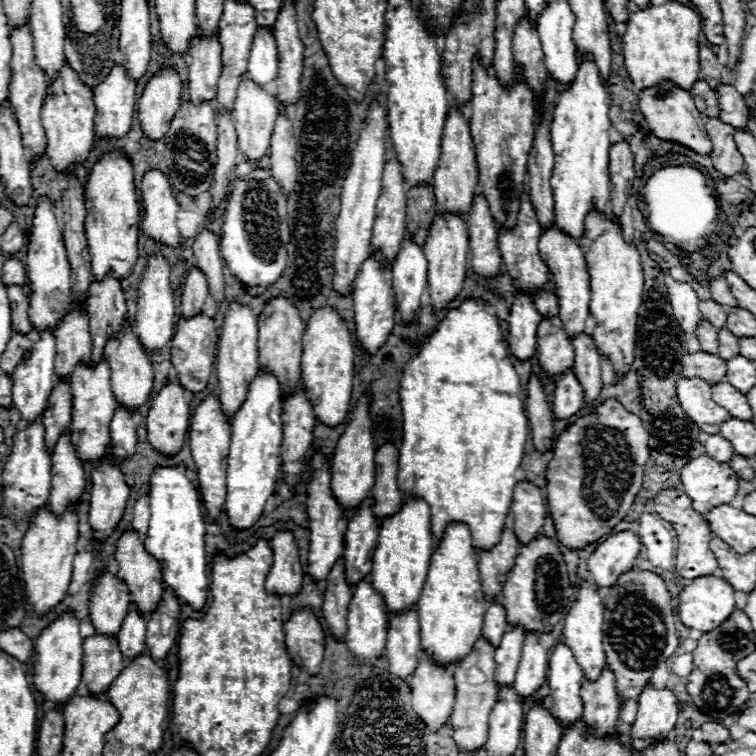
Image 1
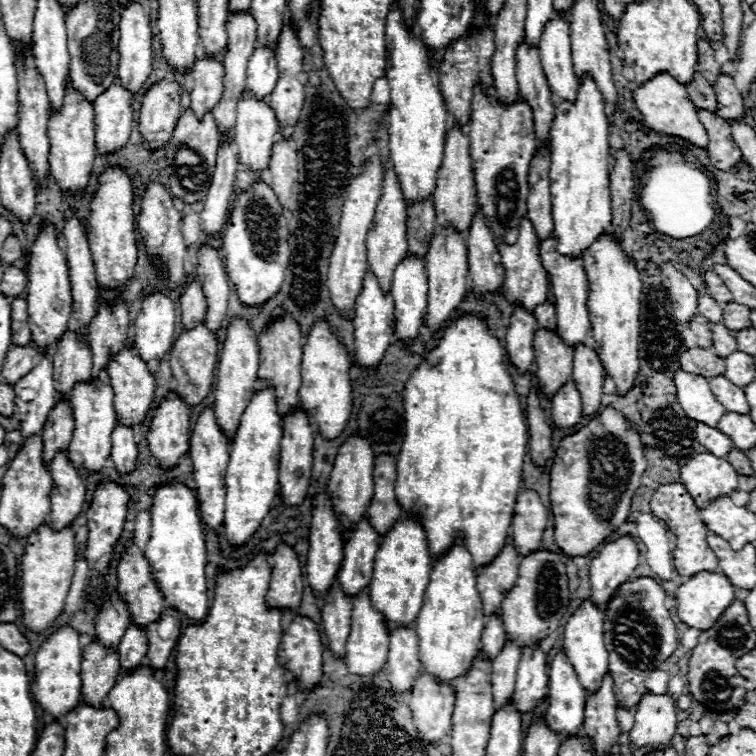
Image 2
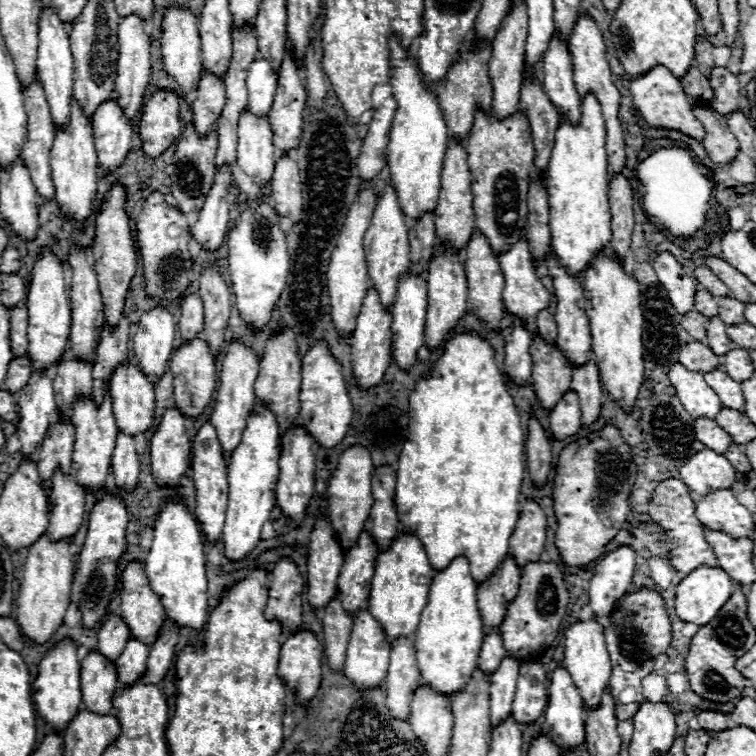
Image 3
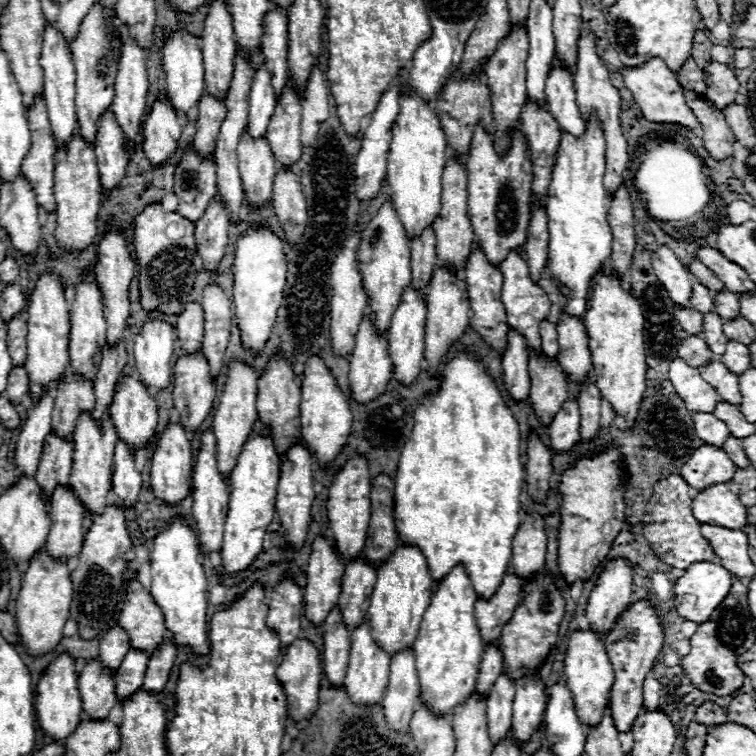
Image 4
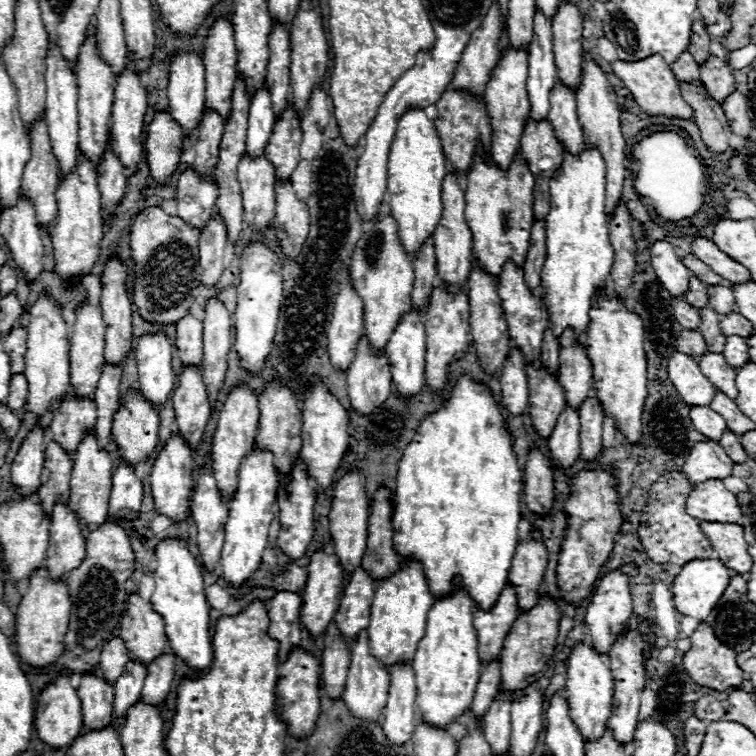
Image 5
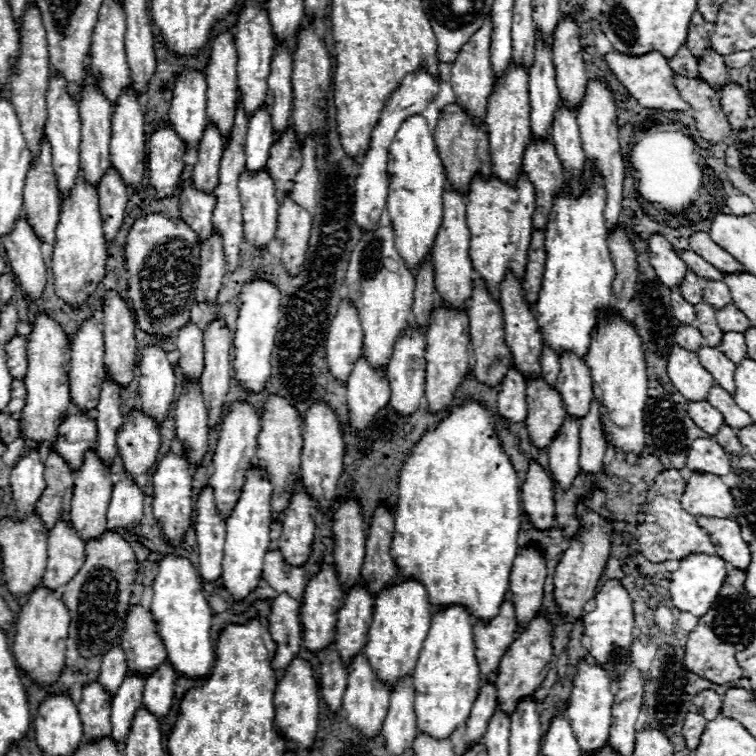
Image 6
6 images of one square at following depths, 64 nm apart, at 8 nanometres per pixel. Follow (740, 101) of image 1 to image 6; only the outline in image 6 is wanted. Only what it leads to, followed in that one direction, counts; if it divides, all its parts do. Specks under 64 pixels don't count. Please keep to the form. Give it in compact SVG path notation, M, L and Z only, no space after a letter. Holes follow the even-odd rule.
M706 48L704 56L698 58L698 74L702 80L706 80L716 90L720 90L730 80L726 72L724 56L714 52L712 48Z

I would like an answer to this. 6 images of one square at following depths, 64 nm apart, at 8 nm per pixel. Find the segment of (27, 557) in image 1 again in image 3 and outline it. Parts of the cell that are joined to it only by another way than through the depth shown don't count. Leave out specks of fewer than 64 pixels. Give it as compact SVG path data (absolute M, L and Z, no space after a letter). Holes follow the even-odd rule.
M42 536L30 546L22 572L20 592L16 598L16 622L28 640L44 644L62 626L64 614L70 606L72 574L74 574L74 556L70 554L68 542L52 544L46 536Z

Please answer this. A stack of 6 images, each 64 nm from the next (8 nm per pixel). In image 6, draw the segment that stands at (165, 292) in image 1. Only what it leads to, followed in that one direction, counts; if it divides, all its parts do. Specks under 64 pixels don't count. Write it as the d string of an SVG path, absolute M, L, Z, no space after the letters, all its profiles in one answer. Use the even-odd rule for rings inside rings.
M150 346L142 352L142 360L138 364L140 378L138 378L138 394L142 402L142 412L160 426L168 410L174 402L176 392L176 376L174 368L166 358L166 352L160 346Z

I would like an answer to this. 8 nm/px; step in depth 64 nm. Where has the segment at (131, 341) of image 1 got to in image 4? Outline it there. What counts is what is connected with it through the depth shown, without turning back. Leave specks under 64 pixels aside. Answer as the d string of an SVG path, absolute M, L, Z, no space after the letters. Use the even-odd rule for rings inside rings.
M122 378L118 382L110 418L114 422L118 440L124 440L132 452L136 452L140 446L148 446L154 440L158 424L156 402L136 378Z

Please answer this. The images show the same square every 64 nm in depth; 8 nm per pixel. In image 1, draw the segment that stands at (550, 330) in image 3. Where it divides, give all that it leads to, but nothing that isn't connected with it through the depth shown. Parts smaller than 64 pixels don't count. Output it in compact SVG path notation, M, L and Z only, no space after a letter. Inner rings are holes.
M540 292L534 300L536 304L536 310L540 312L542 318L548 318L548 316L556 316L558 314L558 300L556 300L556 294L554 292Z

